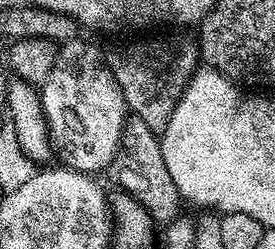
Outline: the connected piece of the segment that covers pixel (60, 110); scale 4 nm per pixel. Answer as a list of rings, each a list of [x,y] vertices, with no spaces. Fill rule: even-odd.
[[[70,40],[65,45],[64,43],[58,49],[58,57],[52,66],[52,74],[48,74],[48,78],[40,85],[40,95],[42,97],[42,109],[46,115],[46,124],[50,128],[50,143],[52,152],[55,157],[59,156],[61,163],[67,168],[75,168],[78,172],[87,174],[105,173],[109,169],[110,164],[114,160],[114,155],[118,152],[118,147],[122,141],[122,131],[128,119],[128,109],[126,107],[126,99],[120,90],[120,86],[116,82],[116,78],[112,74],[112,70],[106,64],[106,58],[103,49],[98,49],[96,45],[89,44],[86,40]]]

